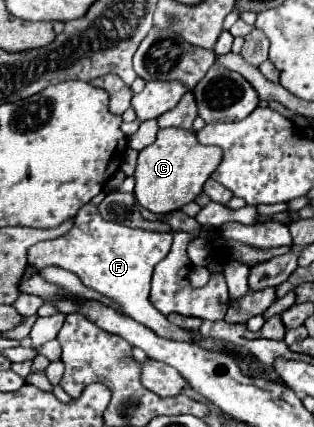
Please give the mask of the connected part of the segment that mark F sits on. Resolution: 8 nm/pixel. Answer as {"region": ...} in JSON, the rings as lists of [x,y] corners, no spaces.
{"region":[[[85,204],[77,212],[77,216],[73,220],[73,228],[67,234],[63,234],[55,240],[39,242],[27,250],[27,264],[37,268],[37,270],[43,270],[49,266],[59,266],[63,270],[69,270],[69,272],[77,274],[79,280],[87,288],[119,302],[127,316],[131,316],[133,320],[137,320],[143,326],[147,326],[149,330],[153,330],[157,336],[177,340],[177,342],[193,342],[193,344],[199,344],[201,348],[211,350],[211,352],[233,354],[243,372],[247,372],[251,376],[267,378],[269,382],[283,384],[279,374],[275,374],[273,368],[255,364],[251,360],[251,354],[245,348],[239,348],[239,346],[235,346],[227,340],[221,340],[221,338],[211,338],[211,336],[203,336],[199,332],[183,330],[179,326],[173,326],[163,314],[157,314],[155,306],[147,300],[149,298],[149,284],[151,284],[151,274],[153,274],[155,264],[161,258],[165,258],[165,254],[169,252],[171,238],[173,236],[169,232],[149,232],[149,230],[129,228],[129,226],[123,226],[117,222],[107,222],[101,218],[97,206]]]}

